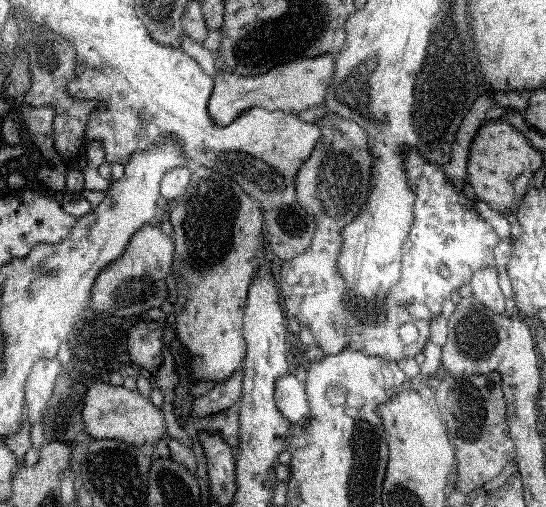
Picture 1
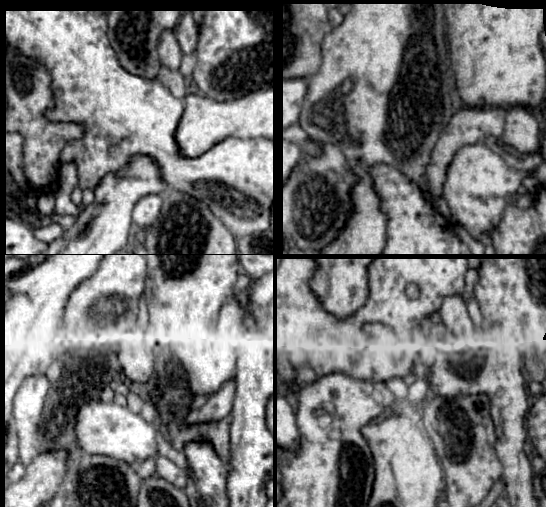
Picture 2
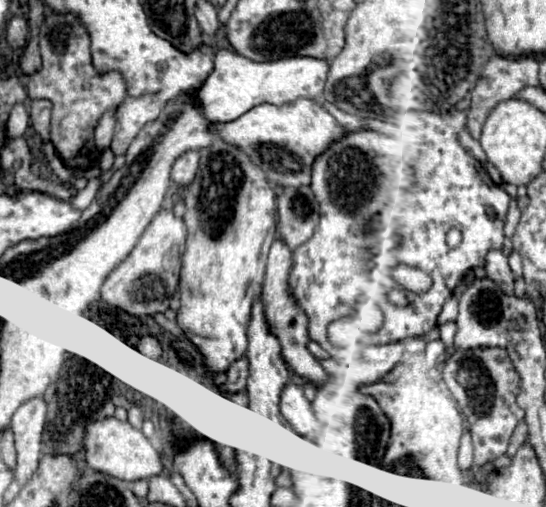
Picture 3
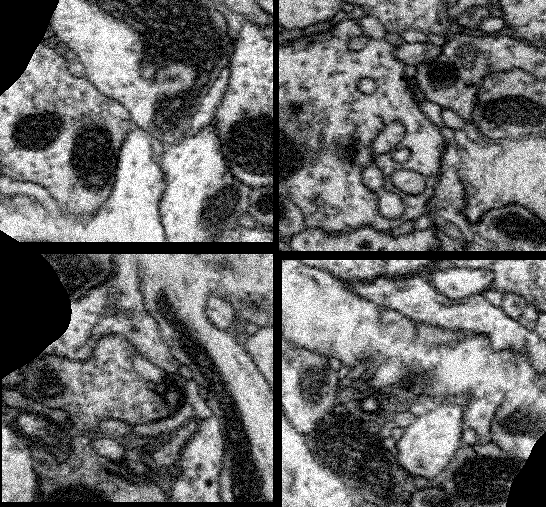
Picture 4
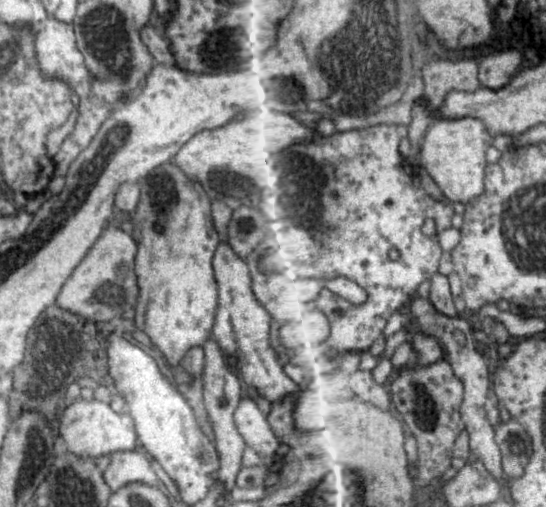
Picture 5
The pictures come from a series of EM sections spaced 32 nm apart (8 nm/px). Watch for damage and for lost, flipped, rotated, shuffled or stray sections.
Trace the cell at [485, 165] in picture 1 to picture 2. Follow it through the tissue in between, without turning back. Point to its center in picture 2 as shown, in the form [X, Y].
[480, 185]

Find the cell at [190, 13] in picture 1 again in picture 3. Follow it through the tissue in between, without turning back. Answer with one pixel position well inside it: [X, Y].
[207, 14]

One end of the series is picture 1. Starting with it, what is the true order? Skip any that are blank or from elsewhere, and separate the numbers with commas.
1, 2, 3, 4, 5

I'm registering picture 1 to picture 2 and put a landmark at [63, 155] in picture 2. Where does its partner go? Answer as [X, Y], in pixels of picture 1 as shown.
[90, 129]

